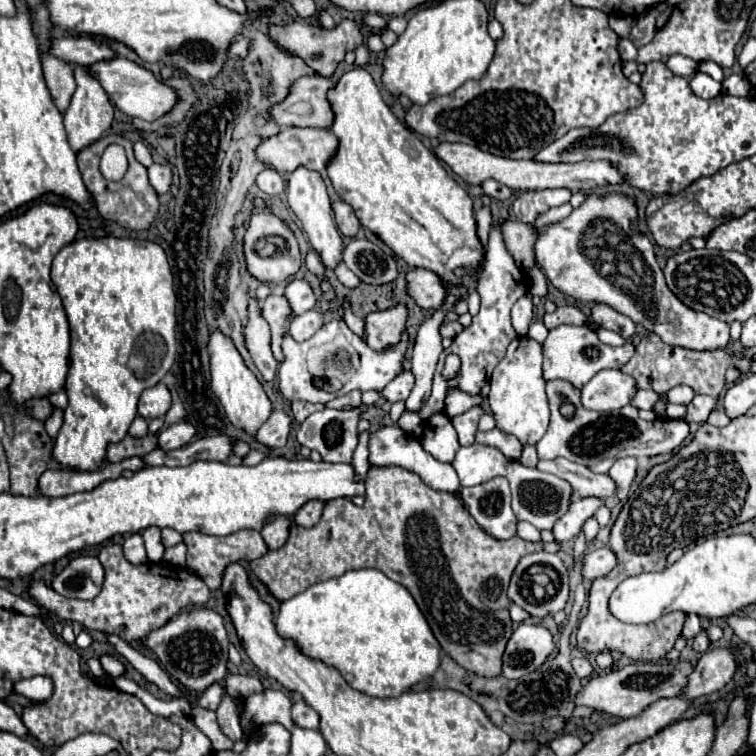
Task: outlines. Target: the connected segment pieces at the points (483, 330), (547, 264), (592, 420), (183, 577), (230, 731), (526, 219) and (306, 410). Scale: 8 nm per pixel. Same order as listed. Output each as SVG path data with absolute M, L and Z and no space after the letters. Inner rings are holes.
M495 225L491 229L491 233L489 233L489 243L487 243L487 253L485 253L485 265L483 265L483 271L481 271L479 279L477 279L477 291L481 295L481 309L473 317L473 323L469 327L465 327L453 339L451 347L441 353L439 363L437 363L437 371L435 371L435 377L433 377L433 393L431 393L429 401L425 403L425 407L419 413L423 419L429 419L433 413L445 409L445 397L447 397L447 391L451 387L457 387L459 391L465 391L469 395L479 395L483 391L483 387L489 383L489 377L491 377L491 371L495 369L495 365L505 357L507 345L517 337L517 333L515 333L515 329L511 325L509 311L511 311L513 303L529 291L529 285L527 285L525 275L517 269L513 257L505 249L499 225ZM449 353L455 353L461 359L459 373L453 379L445 379L443 377L445 357Z
M617 193L605 195L605 197L589 195L587 201L581 207L573 209L569 217L545 227L545 233L539 235L535 243L537 265L543 269L551 285L557 287L561 293L567 293L581 301L605 303L613 307L615 311L627 315L631 321L643 325L649 333L659 335L661 341L667 345L675 345L683 349L697 349L697 351L727 347L729 325L725 321L719 321L717 317L689 309L671 293L671 289L665 285L663 271L655 259L651 241L641 231L635 229L633 221L637 221L637 209L635 209L633 199L617 195Z
M549 381L547 383L547 397L551 405L551 423L545 431L545 435L535 443L539 459L557 459L565 457L569 461L581 463L589 467L593 473L607 473L613 461L621 455L659 455L659 453L671 453L681 447L683 439L689 435L689 425L683 419L661 419L655 421L641 421L637 417L637 409L633 405L625 405L617 411L589 411L579 401L579 389L575 389L567 381ZM563 401L569 401L575 407L575 413L571 419L561 415Z
M105 545L99 551L99 561L105 567L105 583L101 593L91 601L67 599L57 595L43 581L33 581L29 595L43 605L47 611L55 613L63 621L79 621L85 629L97 629L105 633L113 633L123 641L139 641L149 631L163 627L173 615L189 605L201 607L209 601L209 587L201 581L199 575L191 573L185 567L177 567L173 563L143 563L133 565L125 559L121 545Z
M225 695L221 705L217 707L217 723L221 727L221 731L231 739L231 741L241 741L243 739L243 731L239 725L239 701L231 695Z
M543 189L543 191L525 191L513 201L513 213L523 223L533 223L549 207L563 205L571 199L569 189Z
M295 401L293 405L291 405L291 415L293 415L293 419L297 421L297 423L301 423L307 415L311 415L311 413L315 413L315 411L319 411L319 409L324 409L325 405L323 403L305 403L305 401Z

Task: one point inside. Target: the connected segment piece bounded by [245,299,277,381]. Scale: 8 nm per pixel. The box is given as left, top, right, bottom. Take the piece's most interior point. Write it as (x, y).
(256, 331)

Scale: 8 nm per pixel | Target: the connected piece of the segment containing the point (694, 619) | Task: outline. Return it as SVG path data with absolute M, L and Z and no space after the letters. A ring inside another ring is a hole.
M687 615L685 617L685 625L683 625L683 631L681 631L681 637L683 639L693 639L697 633L701 631L701 625L699 625L699 617L697 615Z

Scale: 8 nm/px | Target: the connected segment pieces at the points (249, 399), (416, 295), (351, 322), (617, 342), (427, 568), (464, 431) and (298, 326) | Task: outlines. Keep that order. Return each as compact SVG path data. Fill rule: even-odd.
M221 331L209 333L207 341L207 353L209 353L209 371L211 371L211 389L221 401L227 419L237 427L245 429L249 435L255 435L257 429L267 421L271 415L271 401L267 399L261 383L257 377L247 369L243 357L233 345L233 339L227 337Z
M429 269L409 271L407 287L409 287L409 295L423 309L437 309L447 295L447 289L445 289L443 281L439 281L439 275Z
M343 299L343 317L345 317L345 323L349 325L349 329L357 335L363 337L363 319L361 317L355 317L351 313L351 305L349 305L349 299Z
M599 329L597 334L601 342L611 346L621 346L625 343L623 337L611 330Z
M371 467L365 483L367 501L363 507L355 507L349 499L333 499L325 503L325 513L315 527L305 529L291 525L287 543L281 549L269 551L265 557L251 561L251 571L279 601L287 601L319 581L341 577L345 571L375 567L411 591L441 649L451 659L481 677L499 675L501 655L513 633L509 619L511 601L507 599L509 579L519 559L527 553L539 551L541 541L529 543L521 537L511 537L507 541L493 539L467 513L457 495L433 491L419 479L419 475L403 467Z
M477 405L477 407L471 407L469 411L461 413L461 415L455 415L451 417L451 423L459 435L459 443L461 445L473 445L475 441L475 433L477 433L477 423L479 423L479 417L483 415L485 411Z
M307 311L299 317L295 317L289 325L289 335L295 341L307 341L311 339L319 329L323 327L323 315L319 311Z

